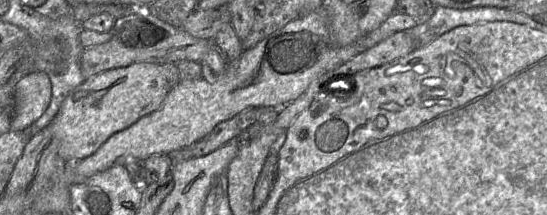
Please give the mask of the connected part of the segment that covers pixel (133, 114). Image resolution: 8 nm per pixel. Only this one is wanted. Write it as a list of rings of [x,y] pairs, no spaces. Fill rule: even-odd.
[[[133,63],[93,75],[71,91],[47,126],[58,141],[58,154],[65,162],[76,162],[91,156],[109,137],[139,118],[155,111],[172,89],[163,64]]]

